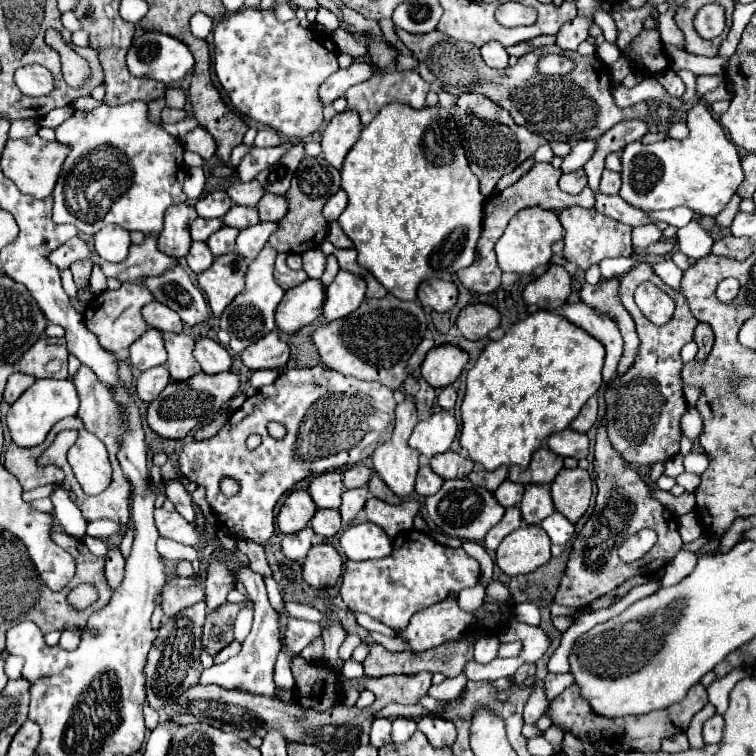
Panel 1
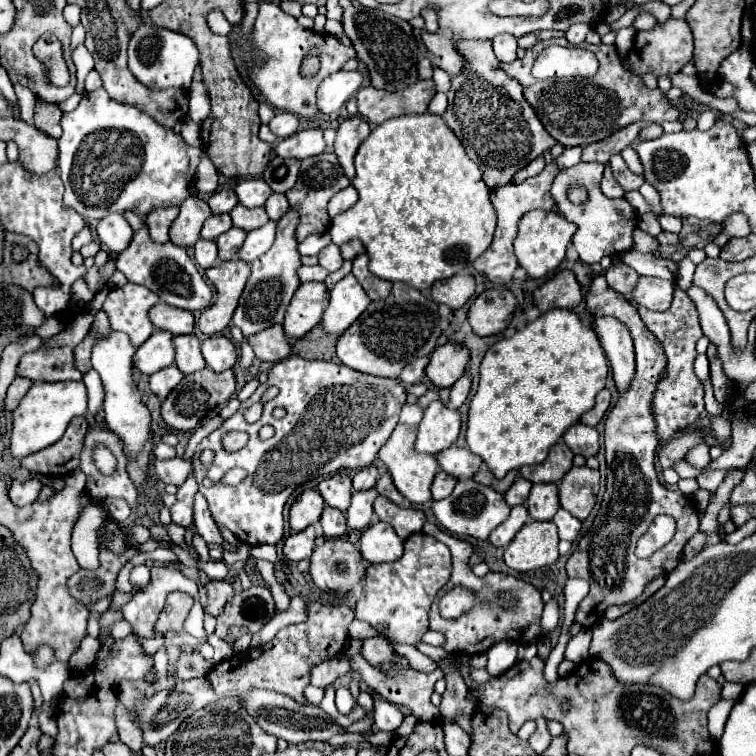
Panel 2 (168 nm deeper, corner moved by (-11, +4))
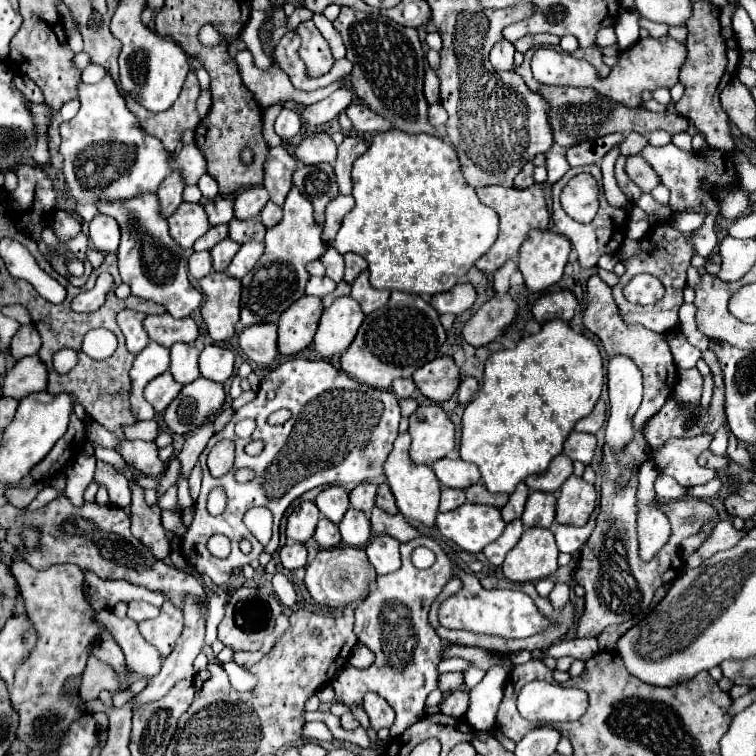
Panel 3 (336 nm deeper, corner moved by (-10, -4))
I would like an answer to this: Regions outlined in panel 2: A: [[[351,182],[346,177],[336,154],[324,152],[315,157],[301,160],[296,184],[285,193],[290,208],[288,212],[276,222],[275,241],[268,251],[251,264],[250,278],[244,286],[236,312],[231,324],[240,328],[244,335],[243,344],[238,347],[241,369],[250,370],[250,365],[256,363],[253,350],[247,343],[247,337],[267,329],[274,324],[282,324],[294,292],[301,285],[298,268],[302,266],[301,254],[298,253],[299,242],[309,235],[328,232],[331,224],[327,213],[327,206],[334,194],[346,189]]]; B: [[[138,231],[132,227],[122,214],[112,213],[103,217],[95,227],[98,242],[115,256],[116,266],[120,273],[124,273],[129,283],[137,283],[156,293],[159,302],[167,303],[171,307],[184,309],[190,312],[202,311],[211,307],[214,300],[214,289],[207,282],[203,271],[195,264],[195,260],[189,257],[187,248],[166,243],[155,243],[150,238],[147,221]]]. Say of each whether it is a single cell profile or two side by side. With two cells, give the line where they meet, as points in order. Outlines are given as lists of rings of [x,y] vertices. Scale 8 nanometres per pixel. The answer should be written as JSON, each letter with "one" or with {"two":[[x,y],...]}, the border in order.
{"A":{"two":[[290,208],[299,217],[295,229],[295,235],[299,241]]},"B":{"two":[[133,231],[127,246],[114,255]]}}

